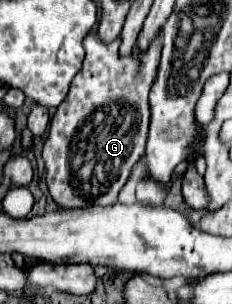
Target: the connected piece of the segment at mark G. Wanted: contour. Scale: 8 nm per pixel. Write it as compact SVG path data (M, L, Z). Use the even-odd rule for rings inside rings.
M90 33L84 39L84 65L74 75L70 83L70 91L66 99L58 105L54 119L50 123L48 139L44 143L42 157L46 161L46 183L50 189L52 199L60 207L86 207L86 205L110 205L116 203L118 191L128 181L132 165L144 155L148 123L150 123L150 107L148 107L148 93L152 81L156 77L160 49L162 43L154 41L144 57L134 47L130 57L118 55L118 39L110 45L104 45L96 33Z

